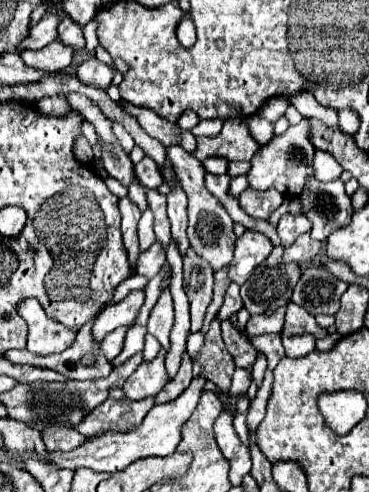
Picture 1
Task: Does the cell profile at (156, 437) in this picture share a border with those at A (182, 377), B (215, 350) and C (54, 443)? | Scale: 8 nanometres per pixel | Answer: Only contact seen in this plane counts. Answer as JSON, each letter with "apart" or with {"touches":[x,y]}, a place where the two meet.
{"A":{"touches":[177,396]},"B":{"touches":[203,375]},"C":{"touches":[67,451]}}

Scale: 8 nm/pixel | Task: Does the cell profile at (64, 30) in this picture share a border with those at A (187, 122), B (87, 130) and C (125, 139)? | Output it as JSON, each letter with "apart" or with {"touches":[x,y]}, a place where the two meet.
{"A":"apart","B":"apart","C":"apart"}

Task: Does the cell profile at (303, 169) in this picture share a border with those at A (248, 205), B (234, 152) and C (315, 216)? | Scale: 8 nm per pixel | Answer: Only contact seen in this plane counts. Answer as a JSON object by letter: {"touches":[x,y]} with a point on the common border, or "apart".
{"A":{"touches":[268,189]},"B":{"touches":[255,152]},"C":{"touches":[304,183]}}

